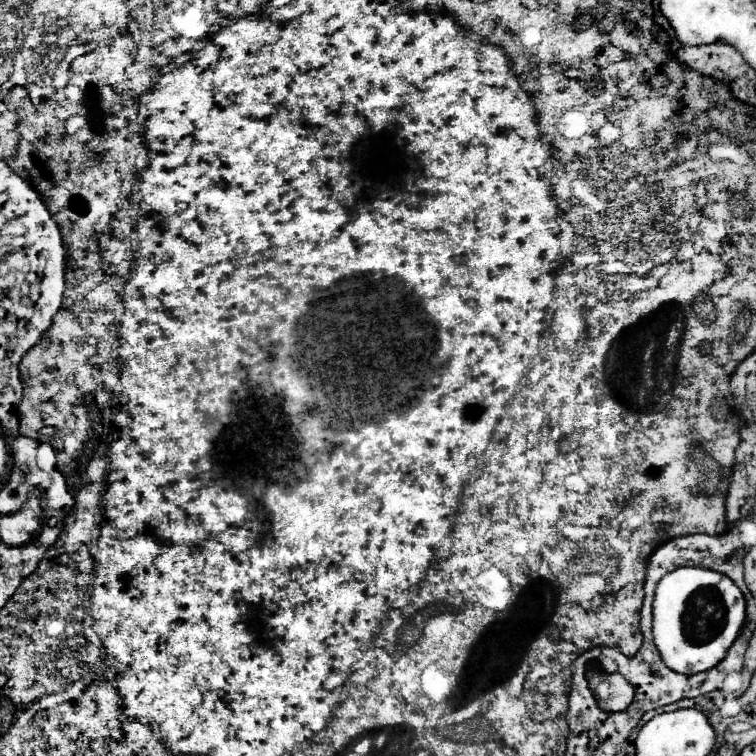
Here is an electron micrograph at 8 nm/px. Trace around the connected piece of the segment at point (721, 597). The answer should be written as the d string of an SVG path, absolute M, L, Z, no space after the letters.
M681 566L665 574L655 588L653 600L653 636L663 662L681 674L697 674L717 666L739 636L745 608L743 592L721 572Z

